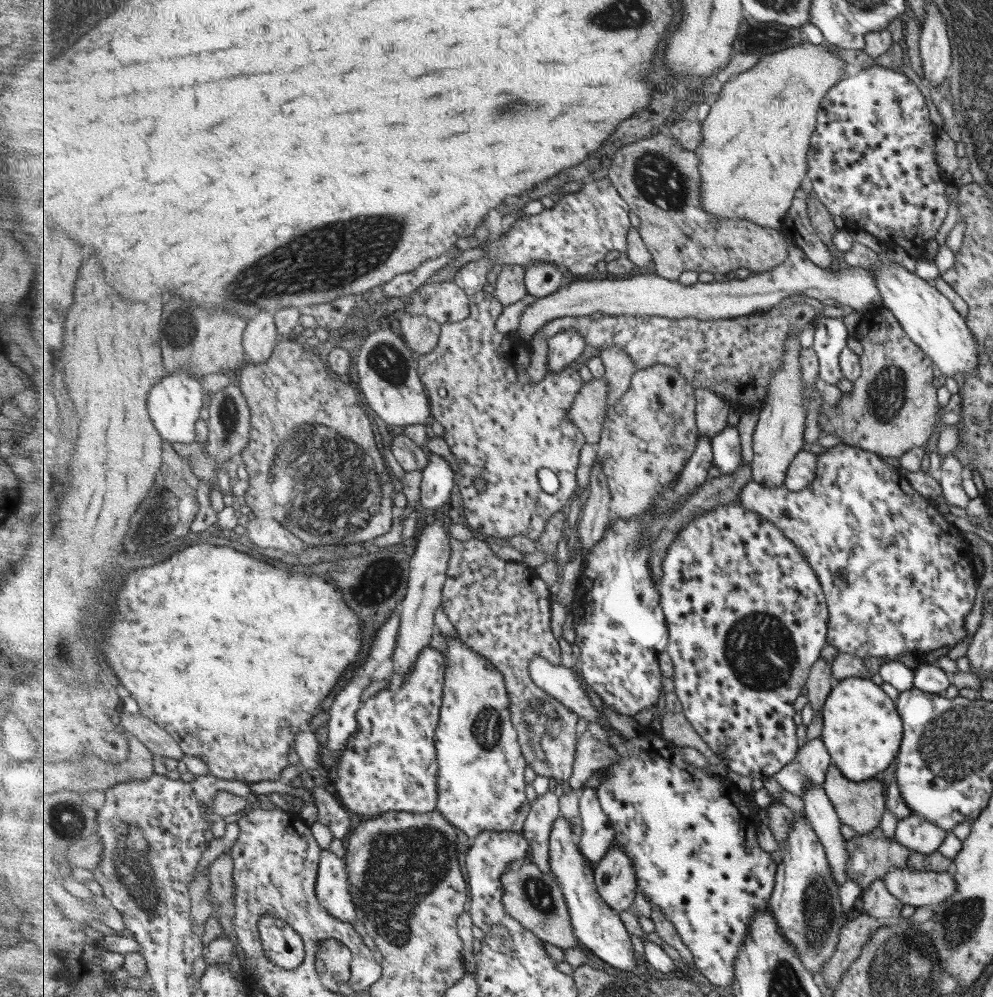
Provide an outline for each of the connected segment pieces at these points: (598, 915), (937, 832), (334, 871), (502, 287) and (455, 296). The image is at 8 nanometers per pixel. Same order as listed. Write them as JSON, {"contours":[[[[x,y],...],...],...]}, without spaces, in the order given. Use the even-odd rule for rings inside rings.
{"contours":[[[[559,816],[555,820],[550,836],[549,862],[554,876],[564,891],[571,912],[573,930],[581,945],[613,968],[636,971],[638,958],[635,958],[631,936],[625,924],[621,922],[619,913],[601,896],[600,889],[597,888],[596,870],[593,864],[580,852],[579,844],[573,845],[573,832],[567,818]]],[[[915,813],[896,820],[894,838],[898,844],[905,846],[908,851],[917,851],[922,855],[933,854],[946,838],[945,829],[929,823]]],[[[325,849],[321,855],[319,873],[316,891],[325,909],[331,915],[349,923],[358,921],[348,864],[345,863],[344,857]]],[[[515,264],[506,266],[498,274],[493,294],[505,307],[525,298],[528,294],[526,268]]],[[[455,281],[422,284],[404,305],[409,314],[425,314],[439,324],[461,322],[471,316],[470,297]]]]}

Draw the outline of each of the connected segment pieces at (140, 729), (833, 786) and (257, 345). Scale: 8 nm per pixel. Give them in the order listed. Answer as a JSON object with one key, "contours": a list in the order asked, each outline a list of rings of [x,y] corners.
{"contours":[[[[140,712],[122,714],[120,725],[130,735],[134,735],[155,756],[169,757],[176,761],[183,760],[183,750],[175,738]]],[[[831,764],[827,768],[822,789],[836,812],[839,822],[851,827],[857,835],[869,833],[878,826],[885,809],[884,791],[879,777],[853,782],[844,777],[840,770]]],[[[263,310],[248,321],[244,346],[247,363],[264,364],[273,354],[281,339],[275,324],[275,313]]]]}

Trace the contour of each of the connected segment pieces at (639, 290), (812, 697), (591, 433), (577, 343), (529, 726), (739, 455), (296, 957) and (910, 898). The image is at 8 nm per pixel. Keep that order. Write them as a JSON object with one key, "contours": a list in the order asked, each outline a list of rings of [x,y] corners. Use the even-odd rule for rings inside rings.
{"contours":[[[[788,240],[791,255],[788,260],[773,271],[751,274],[747,279],[731,279],[721,282],[698,282],[692,286],[683,286],[678,281],[663,278],[654,271],[638,274],[629,279],[573,281],[553,295],[537,298],[525,308],[520,316],[517,338],[531,342],[533,334],[540,328],[561,317],[583,317],[603,312],[605,315],[621,316],[663,316],[672,319],[697,317],[700,319],[736,319],[739,316],[771,311],[781,300],[789,296],[803,295],[817,301],[833,299],[837,305],[864,312],[866,308],[881,306],[875,278],[869,268],[842,267],[821,269],[812,264],[794,244]]],[[[822,658],[813,662],[809,670],[809,676],[807,676],[807,682],[805,682],[808,706],[813,710],[813,713],[822,708],[825,697],[831,690],[833,683],[831,663]]],[[[594,379],[581,388],[569,412],[569,417],[581,428],[587,442],[594,447],[604,431],[609,410],[609,383],[606,379]]],[[[577,329],[557,333],[548,343],[548,365],[552,372],[564,372],[587,348],[587,339]]],[[[451,536],[451,544],[453,552],[442,592],[443,611],[457,633],[465,640],[465,644],[469,644],[473,652],[479,652],[481,656],[491,660],[504,673],[511,700],[512,724],[516,726],[525,758],[537,775],[547,777],[558,789],[572,779],[578,752],[577,724],[580,717],[573,709],[565,707],[560,700],[537,686],[529,668],[529,663],[537,655],[543,655],[553,664],[561,664],[559,640],[551,630],[553,589],[540,577],[537,569],[519,561],[501,560],[485,540],[471,538],[461,542]]],[[[727,425],[721,433],[712,438],[714,466],[720,474],[734,474],[744,462],[740,429]]],[[[265,913],[260,920],[260,939],[265,956],[283,969],[295,969],[304,962],[306,948],[300,933],[281,917]]],[[[891,867],[881,878],[891,896],[904,907],[919,908],[926,904],[937,906],[955,891],[950,872],[913,871],[905,867]]]]}

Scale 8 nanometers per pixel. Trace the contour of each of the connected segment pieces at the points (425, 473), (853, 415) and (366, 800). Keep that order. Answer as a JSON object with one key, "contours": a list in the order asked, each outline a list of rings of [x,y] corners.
{"contours":[[[[435,453],[428,454],[430,460],[422,471],[420,500],[425,508],[435,510],[447,505],[459,474],[451,468],[447,458]]],[[[884,307],[860,318],[851,336],[863,348],[858,356],[860,376],[852,381],[851,393],[841,393],[837,405],[818,406],[819,433],[839,438],[844,445],[865,449],[883,459],[899,458],[910,448],[923,447],[941,409],[935,400],[932,362]]],[[[432,647],[424,648],[415,662],[413,670],[409,672],[409,676],[401,678],[401,685],[392,692],[388,687],[377,692],[373,697],[367,699],[362,704],[357,712],[358,730],[353,734],[351,740],[349,740],[348,748],[341,753],[340,758],[335,760],[335,764],[338,769],[336,771],[336,789],[341,796],[341,802],[345,808],[355,812],[361,816],[371,816],[374,814],[385,814],[386,812],[417,812],[425,814],[425,812],[433,812],[437,808],[437,803],[440,802],[440,787],[439,787],[439,771],[440,761],[437,758],[436,750],[436,728],[440,725],[440,710],[444,705],[444,682],[445,682],[445,656],[439,652],[439,649]]]]}

